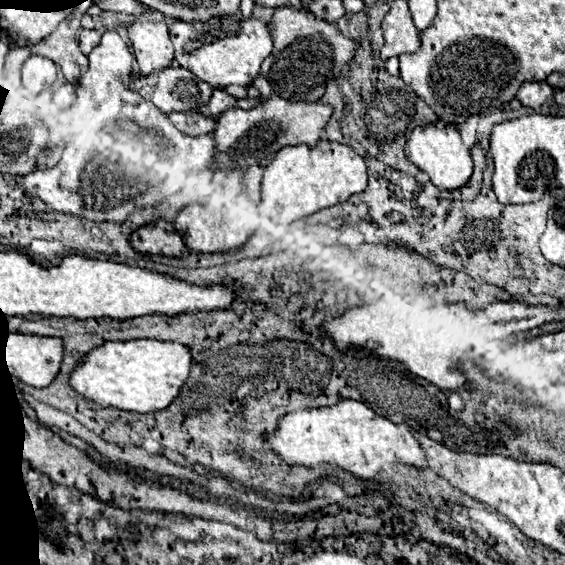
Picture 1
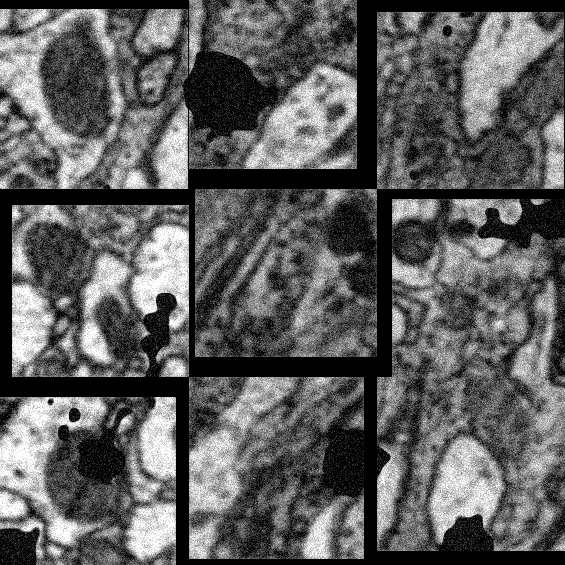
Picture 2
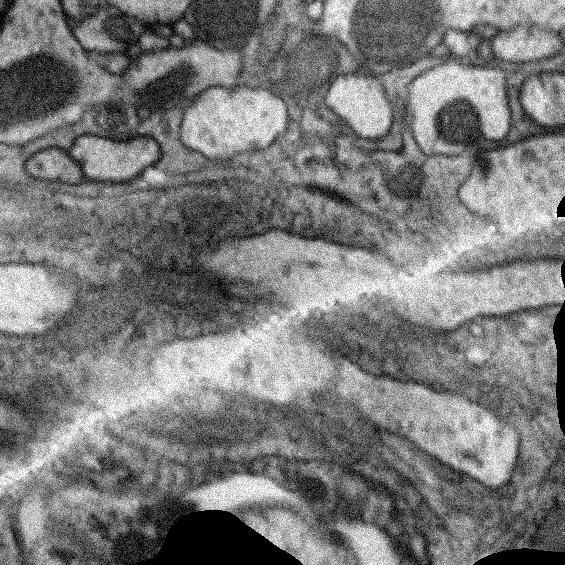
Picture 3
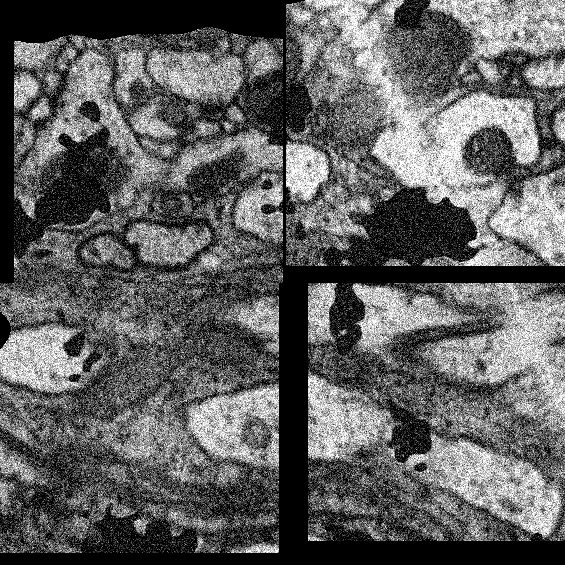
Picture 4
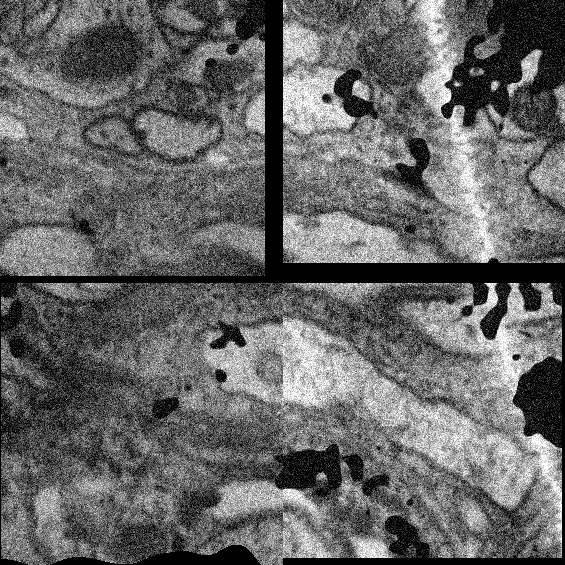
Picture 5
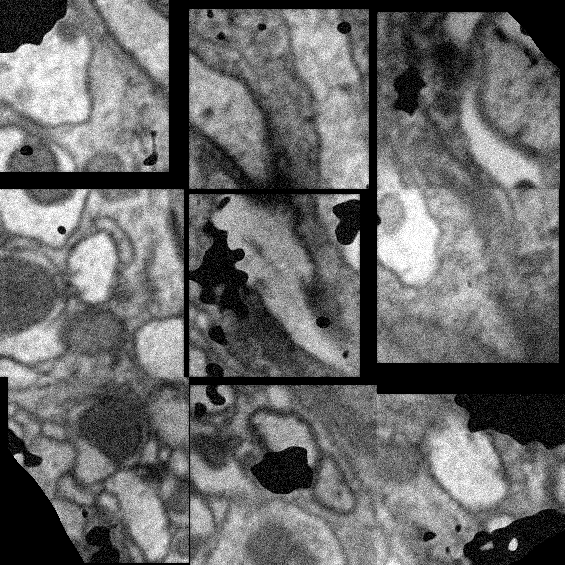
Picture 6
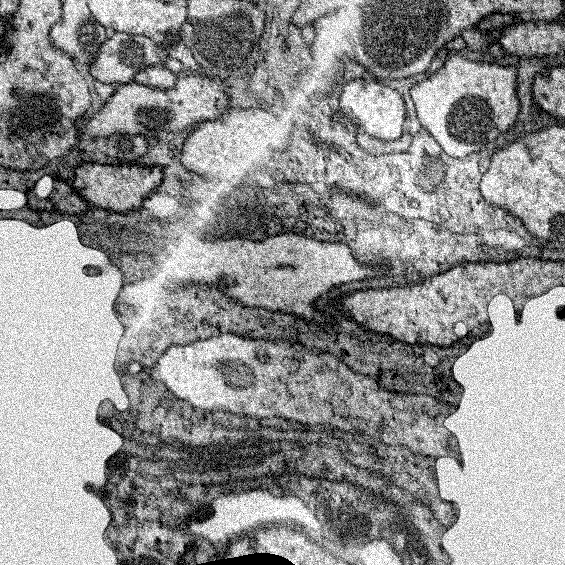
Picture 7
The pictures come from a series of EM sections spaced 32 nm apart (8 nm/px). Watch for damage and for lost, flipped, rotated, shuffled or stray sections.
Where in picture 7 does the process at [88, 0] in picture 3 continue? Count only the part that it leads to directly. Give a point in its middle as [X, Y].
[79, 32]

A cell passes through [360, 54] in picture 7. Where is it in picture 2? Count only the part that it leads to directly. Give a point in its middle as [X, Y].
[54, 449]

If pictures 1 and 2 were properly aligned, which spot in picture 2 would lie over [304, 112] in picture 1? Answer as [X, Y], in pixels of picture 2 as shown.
[99, 267]

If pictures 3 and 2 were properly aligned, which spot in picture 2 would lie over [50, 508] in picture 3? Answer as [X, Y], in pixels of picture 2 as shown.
[309, 348]

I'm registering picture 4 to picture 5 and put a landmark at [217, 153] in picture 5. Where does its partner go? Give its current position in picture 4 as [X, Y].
[210, 257]

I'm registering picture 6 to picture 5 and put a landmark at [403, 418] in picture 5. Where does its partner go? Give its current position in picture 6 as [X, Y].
[335, 94]

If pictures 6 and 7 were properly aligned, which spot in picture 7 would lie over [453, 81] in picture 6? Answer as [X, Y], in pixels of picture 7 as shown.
[333, 515]

